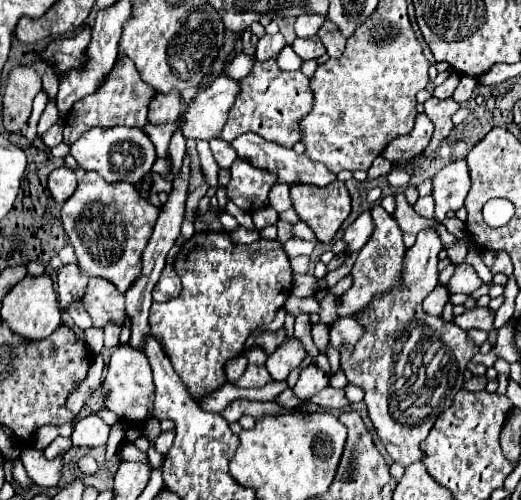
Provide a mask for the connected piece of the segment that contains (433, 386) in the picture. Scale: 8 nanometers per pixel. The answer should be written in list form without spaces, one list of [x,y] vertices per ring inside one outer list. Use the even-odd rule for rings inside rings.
[[[435,229],[419,231],[415,245],[403,255],[399,287],[371,299],[357,315],[357,323],[365,329],[365,335],[351,351],[345,345],[339,349],[345,377],[365,391],[375,431],[391,459],[401,465],[423,459],[421,441],[463,387],[465,365],[479,353],[479,345],[463,329],[455,329],[453,323],[445,323],[441,317],[427,315],[421,307],[423,299],[437,285],[437,255],[441,249],[443,245]]]

